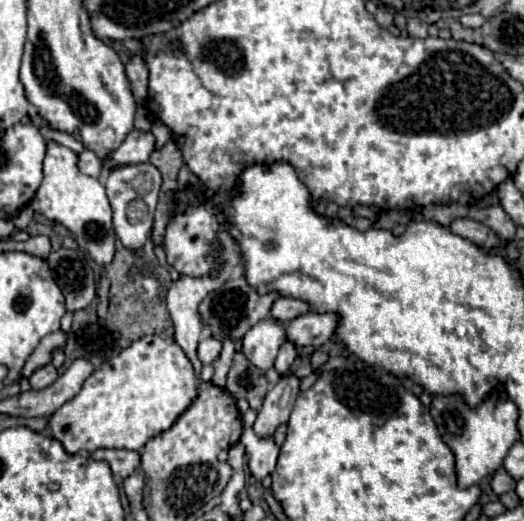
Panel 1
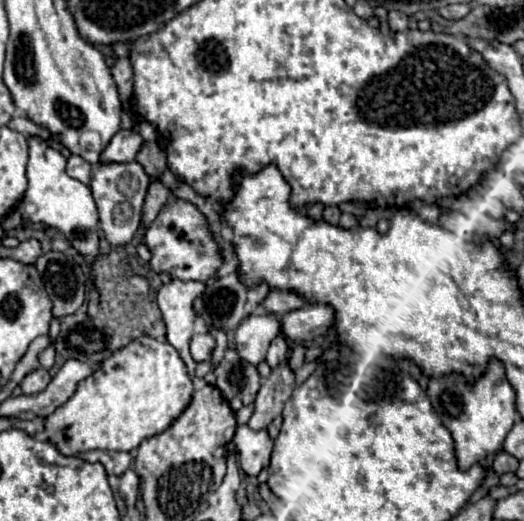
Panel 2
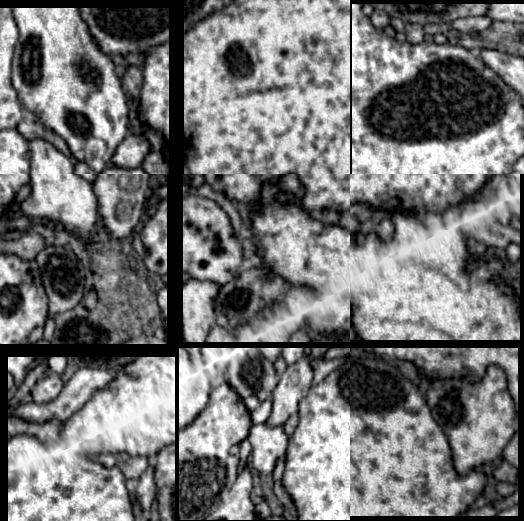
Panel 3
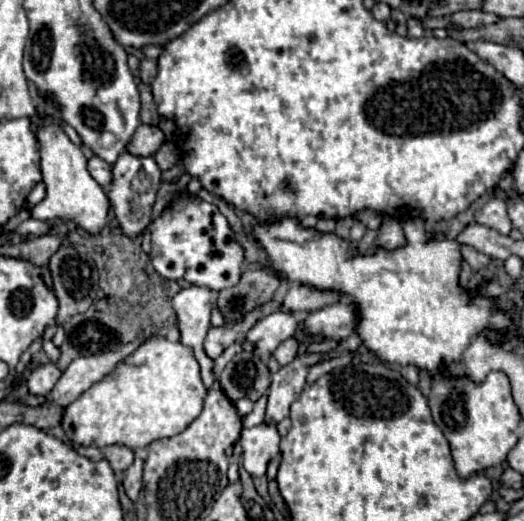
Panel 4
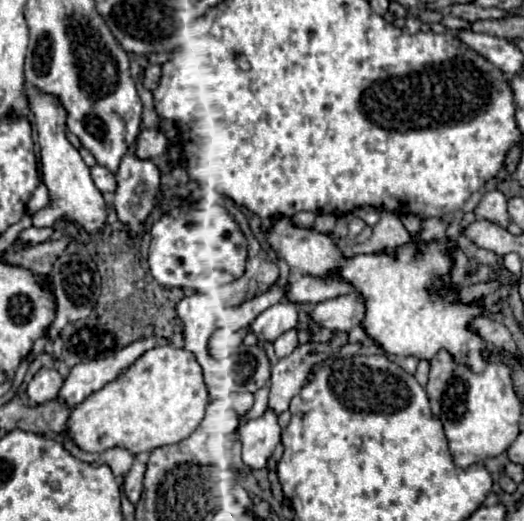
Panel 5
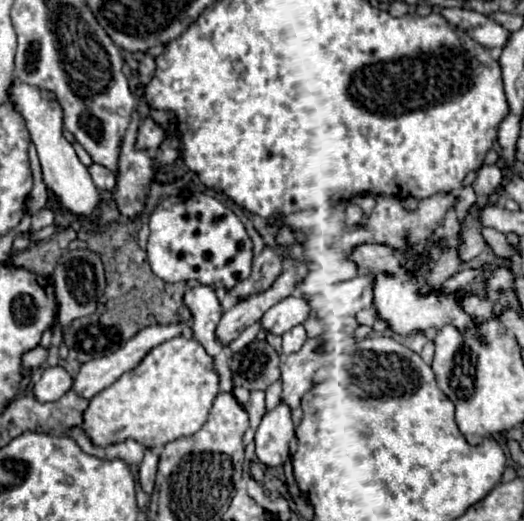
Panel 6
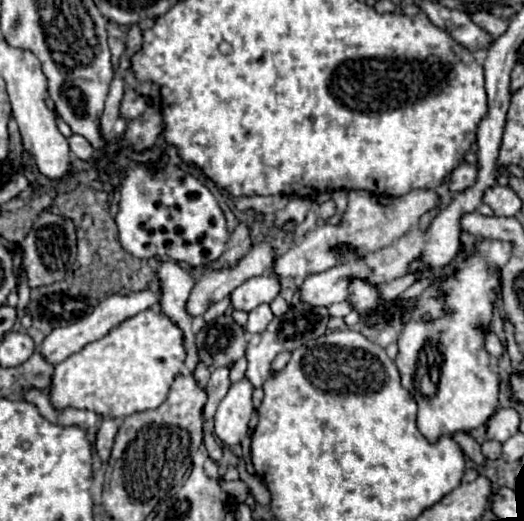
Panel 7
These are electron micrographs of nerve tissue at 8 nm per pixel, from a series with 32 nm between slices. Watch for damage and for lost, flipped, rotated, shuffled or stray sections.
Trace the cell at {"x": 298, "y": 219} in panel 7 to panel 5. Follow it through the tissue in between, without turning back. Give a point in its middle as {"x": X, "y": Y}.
{"x": 324, "y": 224}

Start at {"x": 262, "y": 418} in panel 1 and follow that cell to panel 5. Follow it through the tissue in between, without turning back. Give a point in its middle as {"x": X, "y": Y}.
{"x": 288, "y": 375}

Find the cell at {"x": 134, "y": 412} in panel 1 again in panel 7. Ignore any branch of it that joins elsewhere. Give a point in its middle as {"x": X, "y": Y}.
{"x": 130, "y": 371}

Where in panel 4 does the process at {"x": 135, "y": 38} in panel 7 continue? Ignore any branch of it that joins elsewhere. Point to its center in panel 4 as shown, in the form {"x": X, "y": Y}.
{"x": 148, "y": 69}

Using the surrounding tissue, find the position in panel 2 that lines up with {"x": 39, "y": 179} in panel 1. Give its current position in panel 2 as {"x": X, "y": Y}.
{"x": 25, "y": 183}

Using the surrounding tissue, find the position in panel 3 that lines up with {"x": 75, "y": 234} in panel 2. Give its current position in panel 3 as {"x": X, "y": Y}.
{"x": 76, "y": 229}

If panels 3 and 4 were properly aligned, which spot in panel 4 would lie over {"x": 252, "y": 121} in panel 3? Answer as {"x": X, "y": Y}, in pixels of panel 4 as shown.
{"x": 248, "y": 119}

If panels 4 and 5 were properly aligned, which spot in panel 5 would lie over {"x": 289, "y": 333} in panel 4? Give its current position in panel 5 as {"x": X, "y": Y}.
{"x": 288, "y": 327}

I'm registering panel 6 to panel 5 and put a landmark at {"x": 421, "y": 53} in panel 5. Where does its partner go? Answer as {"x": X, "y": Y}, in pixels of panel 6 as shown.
{"x": 410, "y": 35}

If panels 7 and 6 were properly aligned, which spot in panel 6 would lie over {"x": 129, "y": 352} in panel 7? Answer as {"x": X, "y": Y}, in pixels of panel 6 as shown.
{"x": 166, "y": 380}

